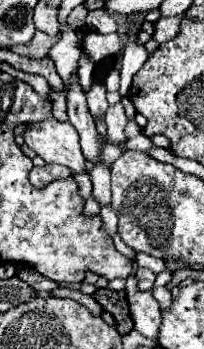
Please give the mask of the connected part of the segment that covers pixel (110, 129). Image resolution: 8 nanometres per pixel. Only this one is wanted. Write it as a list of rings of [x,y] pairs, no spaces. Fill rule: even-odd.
[[[115,104],[108,108],[105,114],[107,136],[111,144],[125,142],[125,126],[127,126],[127,114],[123,110],[123,104]]]

